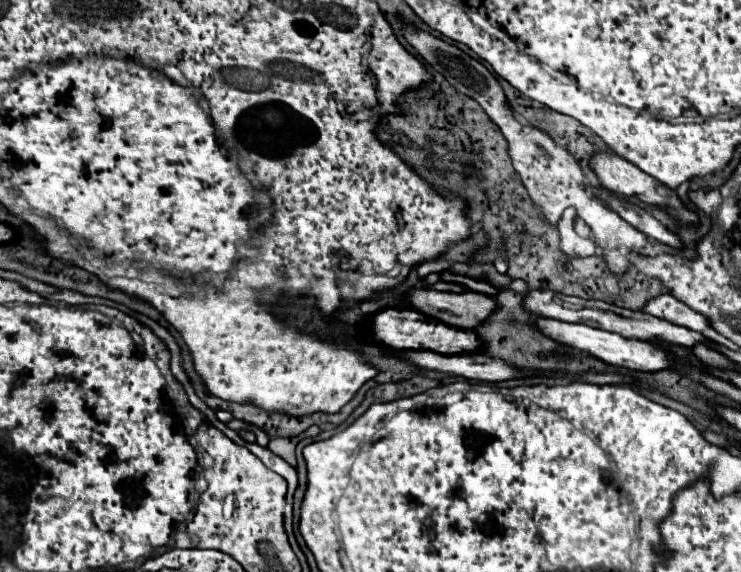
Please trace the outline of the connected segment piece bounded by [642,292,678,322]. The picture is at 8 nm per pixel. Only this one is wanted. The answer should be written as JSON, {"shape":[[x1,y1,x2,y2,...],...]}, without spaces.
{"shape":[[658,294,654,298,650,298,646,304,644,304,644,312,656,316,656,318,662,318,662,320,670,320,672,322,672,304,678,302,676,298,672,298,670,294]]}

